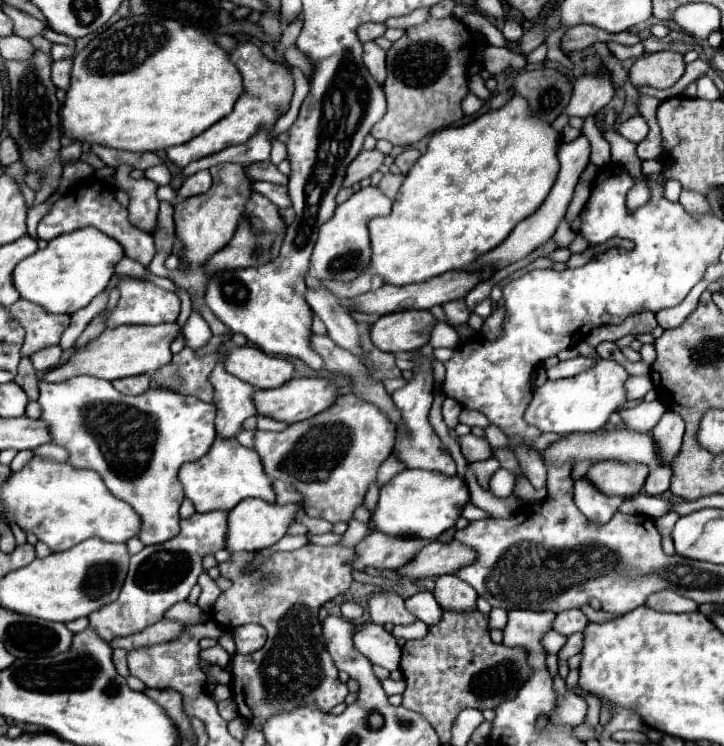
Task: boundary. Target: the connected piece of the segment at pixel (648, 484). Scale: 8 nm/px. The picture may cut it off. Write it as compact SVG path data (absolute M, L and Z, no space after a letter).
M658 466L658 468L654 468L654 470L648 474L646 482L644 482L646 494L650 494L650 496L660 496L662 492L668 490L670 478L672 478L670 466Z

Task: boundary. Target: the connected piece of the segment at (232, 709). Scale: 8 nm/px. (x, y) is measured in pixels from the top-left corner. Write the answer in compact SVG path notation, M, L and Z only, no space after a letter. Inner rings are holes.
M230 698L230 700L222 700L218 702L218 712L224 720L232 720L238 716L238 708L236 708L236 702Z

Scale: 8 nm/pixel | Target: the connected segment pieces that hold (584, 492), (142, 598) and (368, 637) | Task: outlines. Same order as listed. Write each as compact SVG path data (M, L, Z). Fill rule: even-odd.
M584 478L574 484L574 504L588 518L590 524L604 524L604 522L608 522L616 514L618 506L624 500L626 498L622 498L622 496L606 496L602 492L598 492Z
M206 512L206 514L194 514L180 522L180 534L172 538L172 542L146 546L142 552L134 554L130 558L130 570L126 576L126 582L120 590L118 600L110 602L108 606L102 606L96 610L96 614L90 614L90 628L96 630L96 634L110 642L116 636L128 636L134 632L144 630L150 624L156 624L162 620L162 614L176 602L182 602L190 596L192 586L196 584L198 574L204 570L200 566L200 560L206 554L214 554L220 548L226 548L226 530L228 530L228 512Z
M366 624L354 634L354 646L360 650L372 664L384 666L386 670L398 670L400 666L400 648L396 638L378 624Z

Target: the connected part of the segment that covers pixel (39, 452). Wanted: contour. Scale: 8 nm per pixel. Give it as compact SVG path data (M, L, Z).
M45 444L33 450L34 456L44 457L58 462L66 462L68 459L68 452L66 449L55 445Z

